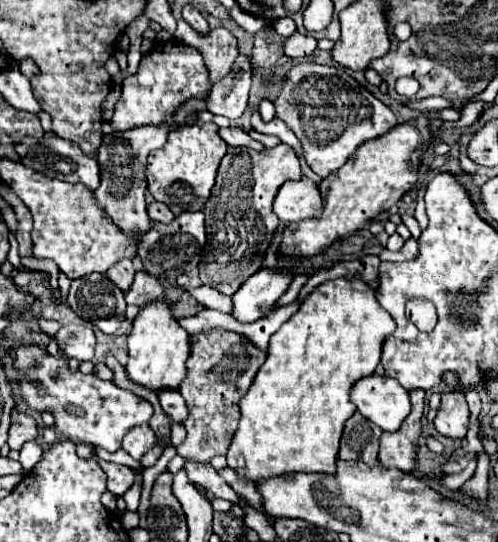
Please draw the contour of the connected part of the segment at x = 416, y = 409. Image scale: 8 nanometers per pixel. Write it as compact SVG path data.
M410 391L412 411L404 419L404 425L396 433L382 433L378 461L382 467L396 467L400 471L412 473L416 463L418 437L422 433L422 413L424 413L424 391Z

